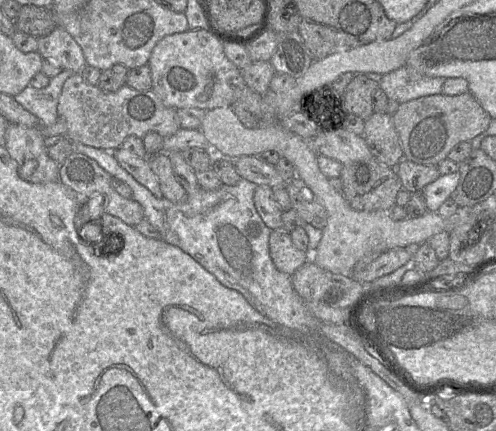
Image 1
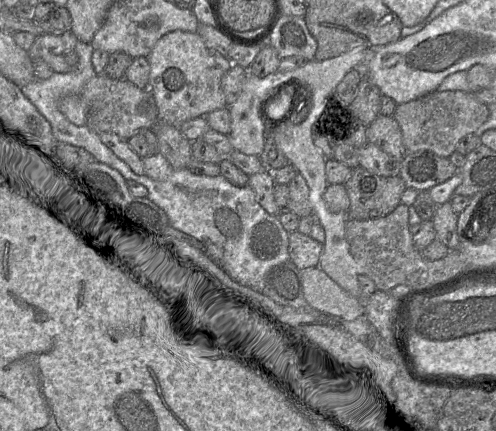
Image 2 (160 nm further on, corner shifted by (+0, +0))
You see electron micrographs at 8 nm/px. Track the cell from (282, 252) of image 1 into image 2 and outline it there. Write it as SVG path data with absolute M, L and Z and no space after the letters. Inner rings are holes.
M298 231L289 233L289 259L299 269L317 267L323 244Z

